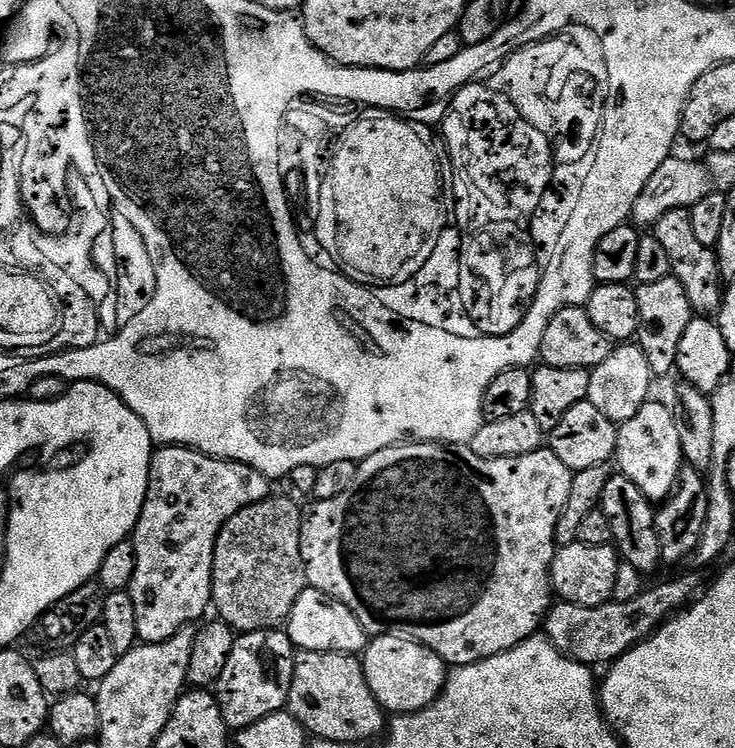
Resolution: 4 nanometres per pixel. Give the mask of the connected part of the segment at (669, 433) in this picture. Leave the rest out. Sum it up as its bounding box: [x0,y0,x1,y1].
[615,402,684,502]

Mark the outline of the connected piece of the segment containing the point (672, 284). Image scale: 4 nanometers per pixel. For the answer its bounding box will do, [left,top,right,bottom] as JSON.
[635,276,694,377]

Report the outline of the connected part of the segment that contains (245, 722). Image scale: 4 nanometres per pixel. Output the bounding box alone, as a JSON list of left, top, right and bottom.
[214,630,296,729]

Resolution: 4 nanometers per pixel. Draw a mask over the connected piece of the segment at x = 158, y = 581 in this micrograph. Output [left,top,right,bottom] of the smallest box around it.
[130,446,270,645]

